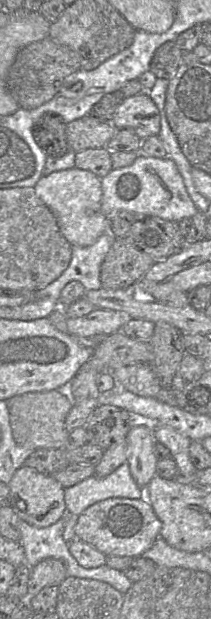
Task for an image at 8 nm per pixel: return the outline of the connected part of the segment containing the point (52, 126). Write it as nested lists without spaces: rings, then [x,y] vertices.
[[[55,112],[44,114],[34,126],[34,138],[47,156],[62,157],[71,150],[67,124]]]

